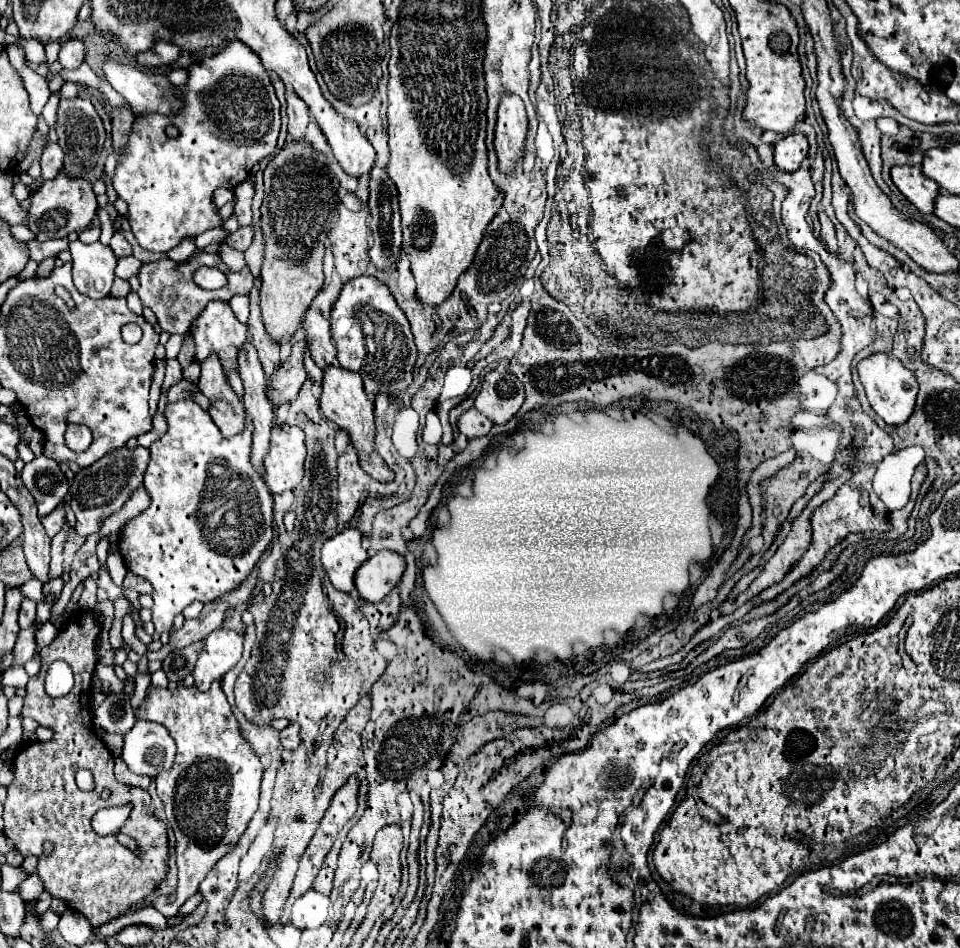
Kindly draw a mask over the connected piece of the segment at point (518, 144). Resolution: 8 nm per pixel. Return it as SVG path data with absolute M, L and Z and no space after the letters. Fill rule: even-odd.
M503 96L497 110L497 128L495 128L495 150L499 154L499 164L503 170L513 172L515 160L523 152L523 142L527 134L527 116L525 106L519 96Z

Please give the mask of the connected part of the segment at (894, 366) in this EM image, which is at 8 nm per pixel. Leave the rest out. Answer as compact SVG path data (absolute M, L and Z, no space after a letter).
M877 352L877 354L871 354L869 358L861 360L857 364L857 370L859 370L859 378L867 392L867 400L871 404L871 408L875 410L875 414L879 418L883 418L885 424L889 424L889 426L907 422L907 418L913 414L915 396L919 390L915 376L895 356L885 354L885 352Z

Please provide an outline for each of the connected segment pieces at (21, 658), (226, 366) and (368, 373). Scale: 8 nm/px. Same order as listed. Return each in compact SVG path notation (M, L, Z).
M35 626L25 628L25 630L19 632L17 644L15 644L15 648L13 648L13 656L15 656L15 658L13 658L11 668L13 668L13 666L23 666L27 660L33 658L33 654L35 654L35 632L37 632Z
M209 302L201 316L193 322L193 340L195 340L195 360L203 362L207 356L217 354L225 374L237 370L237 354L247 340L247 324L241 324L231 312L227 302Z
M357 276L343 284L331 310L331 338L341 368L361 374L365 392L399 396L413 382L417 348L405 312L395 302L387 284L373 276Z

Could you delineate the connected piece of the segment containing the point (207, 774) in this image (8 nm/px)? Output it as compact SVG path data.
M213 682L207 692L199 692L195 686L175 690L149 688L137 718L163 724L177 742L173 768L155 776L157 794L165 804L167 822L173 826L177 838L179 884L175 894L157 898L153 908L165 918L173 918L181 904L197 892L215 862L237 846L259 804L263 764L251 744L241 736L239 722L219 682Z

